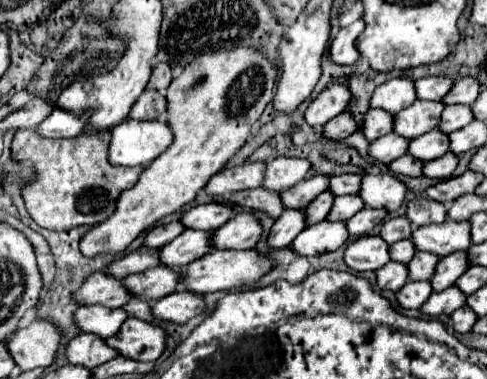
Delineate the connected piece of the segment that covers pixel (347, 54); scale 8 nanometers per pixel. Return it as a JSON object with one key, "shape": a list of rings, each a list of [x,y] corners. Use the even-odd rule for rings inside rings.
{"shape":[[[358,19],[352,25],[344,27],[338,31],[338,35],[334,37],[330,51],[328,51],[328,59],[336,65],[354,65],[358,61],[358,49],[354,45],[356,37],[362,33],[364,23]]]}

